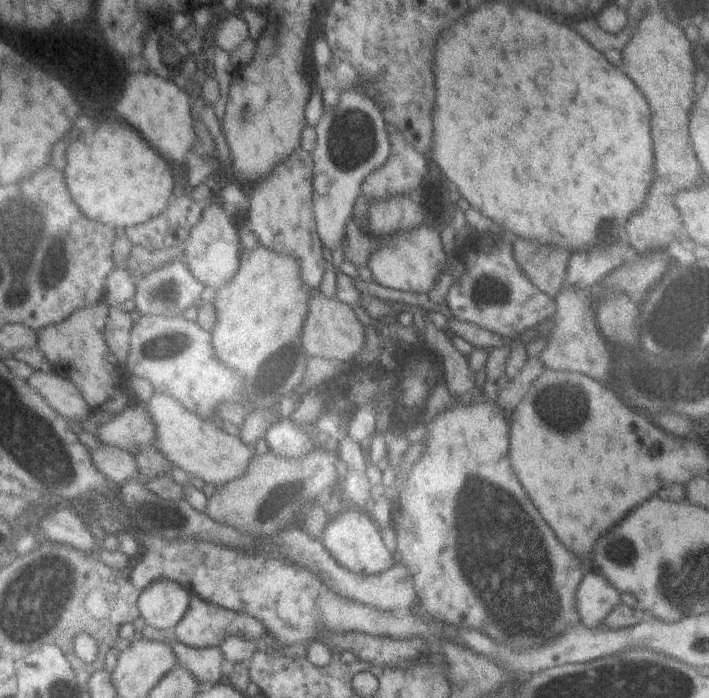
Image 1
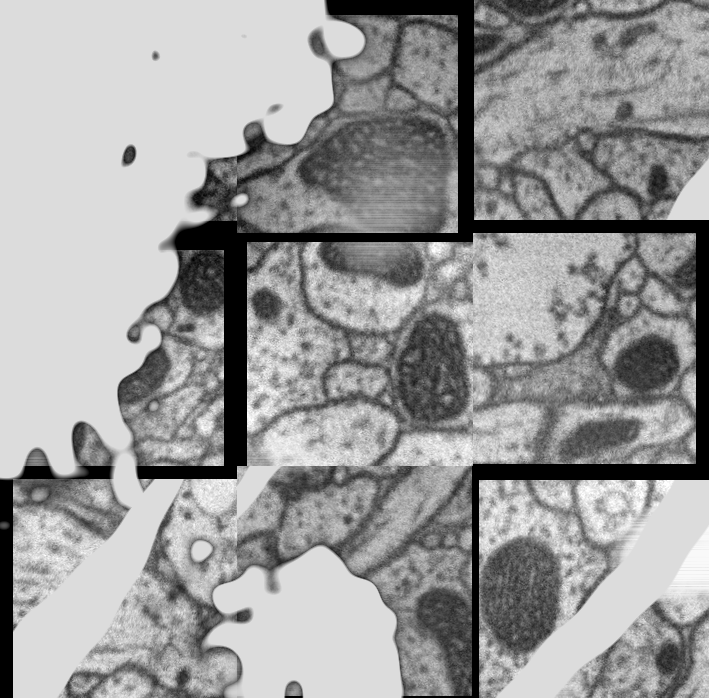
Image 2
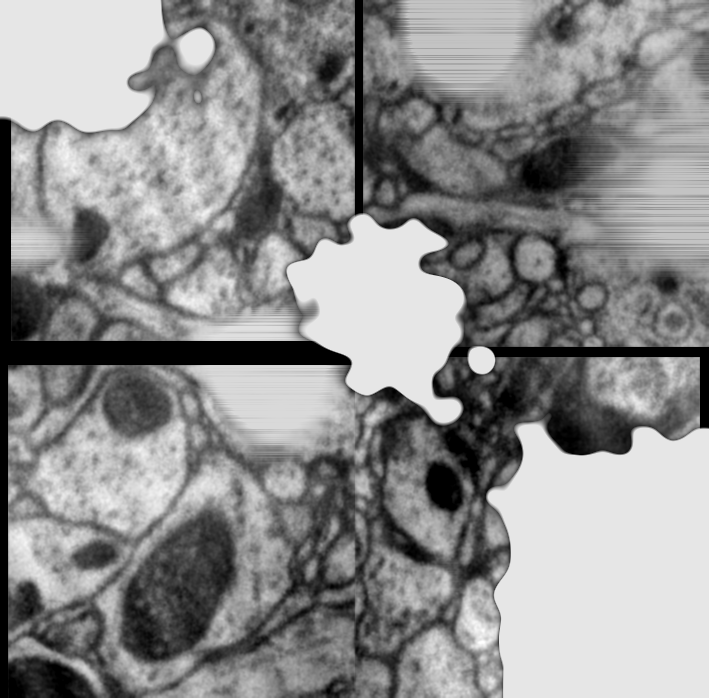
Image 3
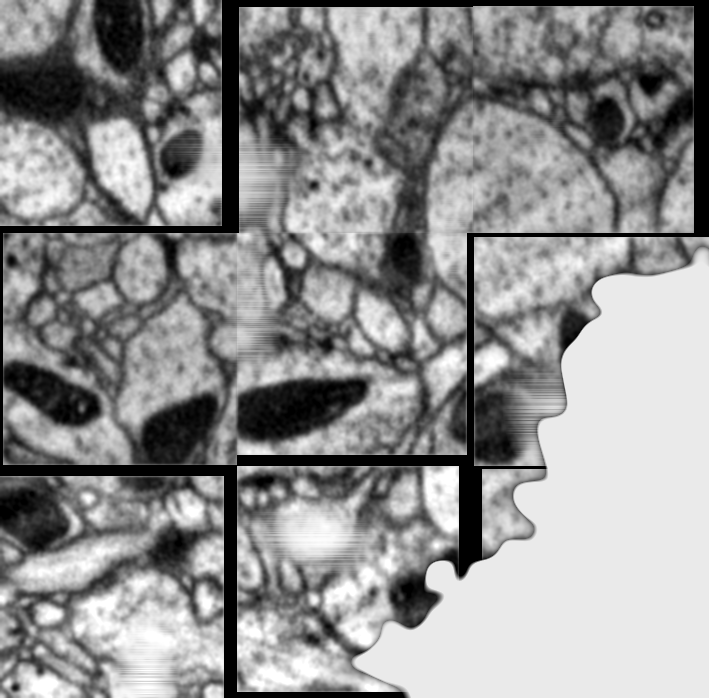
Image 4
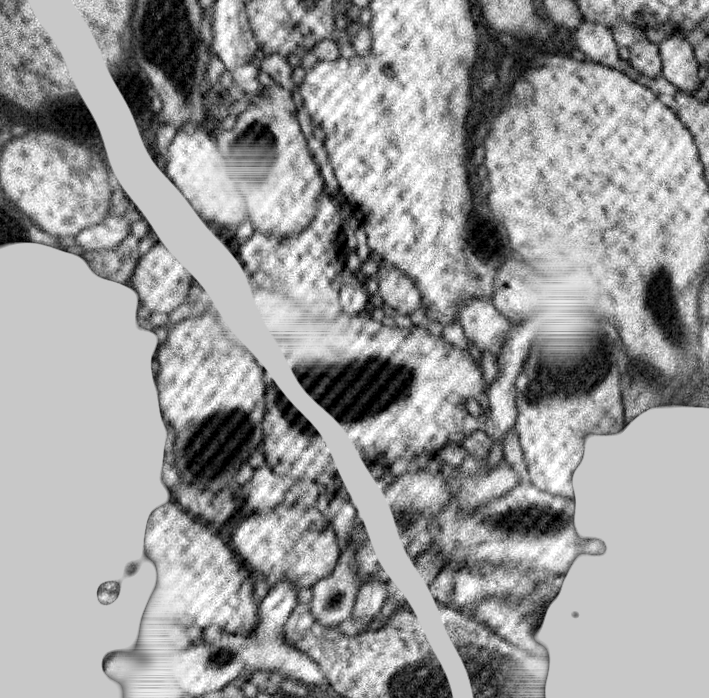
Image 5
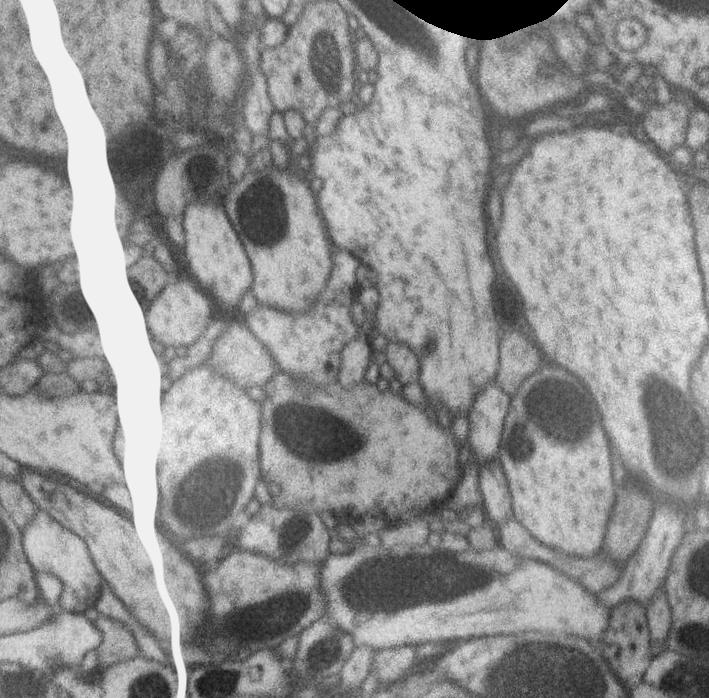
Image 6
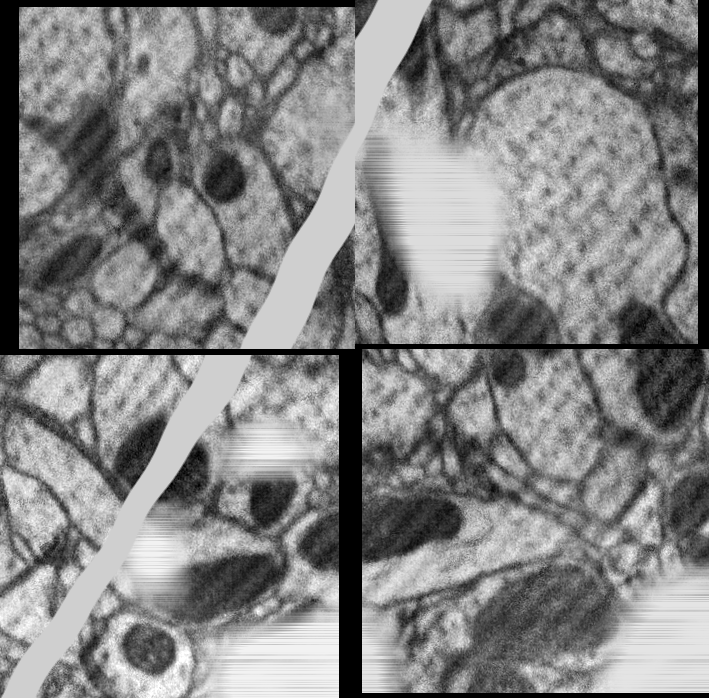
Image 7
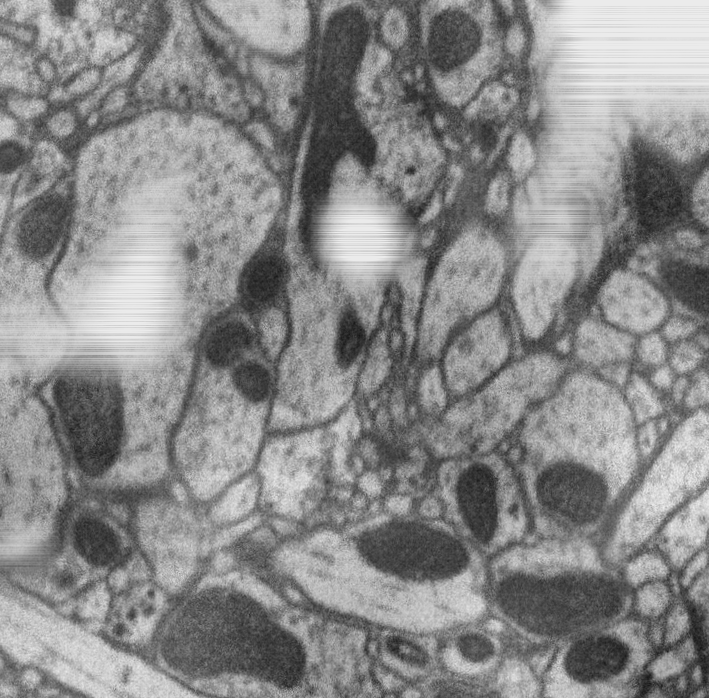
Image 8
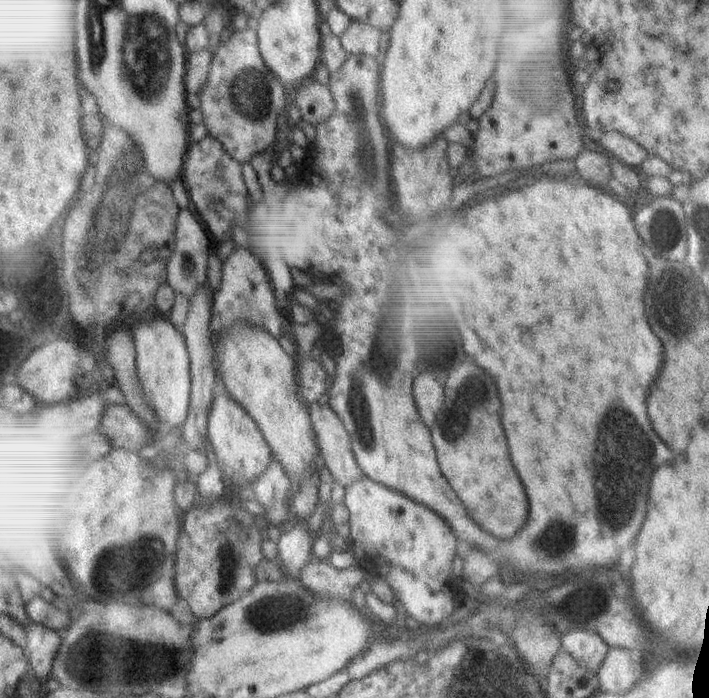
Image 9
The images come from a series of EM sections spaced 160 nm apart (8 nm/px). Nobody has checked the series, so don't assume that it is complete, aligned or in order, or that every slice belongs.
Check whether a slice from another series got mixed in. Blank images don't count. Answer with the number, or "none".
2

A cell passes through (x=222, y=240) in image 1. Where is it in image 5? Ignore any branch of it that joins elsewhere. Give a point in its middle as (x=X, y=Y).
(x=165, y=277)

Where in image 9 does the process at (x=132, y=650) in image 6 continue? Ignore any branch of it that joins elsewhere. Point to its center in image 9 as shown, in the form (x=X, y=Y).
(x=42, y=644)

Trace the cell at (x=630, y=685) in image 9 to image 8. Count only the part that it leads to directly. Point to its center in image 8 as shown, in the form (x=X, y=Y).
(x=93, y=604)

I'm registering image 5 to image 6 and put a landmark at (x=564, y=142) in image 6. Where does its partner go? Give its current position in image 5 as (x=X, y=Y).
(x=559, y=86)

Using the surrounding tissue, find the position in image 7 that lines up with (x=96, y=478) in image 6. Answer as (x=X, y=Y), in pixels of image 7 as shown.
(x=77, y=429)

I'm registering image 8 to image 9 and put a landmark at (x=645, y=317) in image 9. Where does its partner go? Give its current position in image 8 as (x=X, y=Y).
(x=61, y=264)

